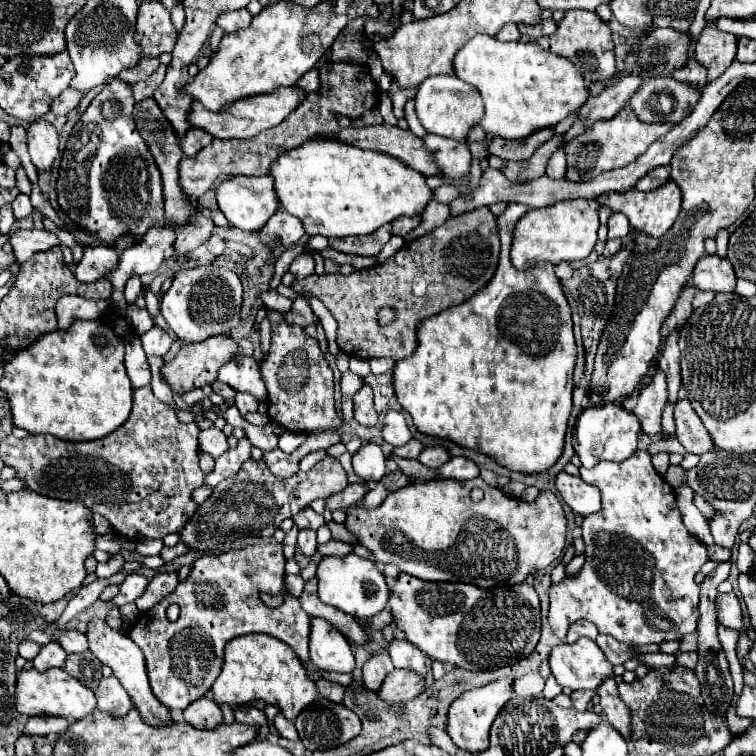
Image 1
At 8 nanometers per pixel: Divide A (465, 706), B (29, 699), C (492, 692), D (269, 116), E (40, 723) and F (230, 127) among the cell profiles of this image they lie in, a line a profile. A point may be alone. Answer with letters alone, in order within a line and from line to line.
A C
B
D F
E

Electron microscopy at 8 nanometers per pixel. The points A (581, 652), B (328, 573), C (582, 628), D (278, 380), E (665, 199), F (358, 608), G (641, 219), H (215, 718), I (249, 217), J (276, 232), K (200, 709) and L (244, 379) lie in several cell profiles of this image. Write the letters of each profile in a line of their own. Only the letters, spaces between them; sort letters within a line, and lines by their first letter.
A
B F
C
D
E G
H K
I
J
L

